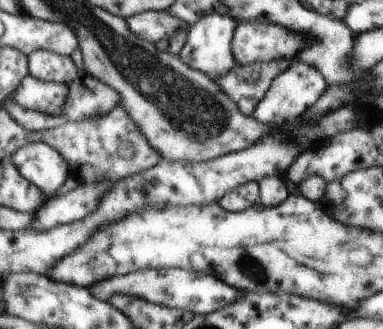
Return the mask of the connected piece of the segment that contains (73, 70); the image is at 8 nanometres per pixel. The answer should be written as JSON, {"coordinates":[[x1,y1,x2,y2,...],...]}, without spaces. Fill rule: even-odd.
{"coordinates":[[49,49,31,54,30,68,33,75,45,81,70,84,79,78,79,68,71,56]]}

